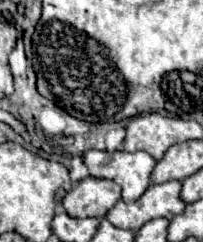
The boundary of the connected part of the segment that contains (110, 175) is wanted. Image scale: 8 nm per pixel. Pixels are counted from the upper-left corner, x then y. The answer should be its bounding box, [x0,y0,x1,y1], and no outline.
[82,150,156,202]

